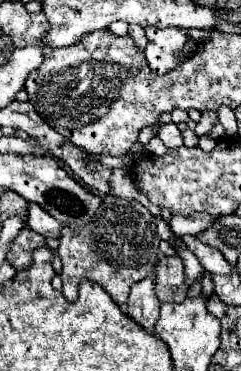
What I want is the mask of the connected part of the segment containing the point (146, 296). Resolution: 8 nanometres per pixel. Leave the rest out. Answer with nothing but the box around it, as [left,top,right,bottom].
[126,270,160,332]

